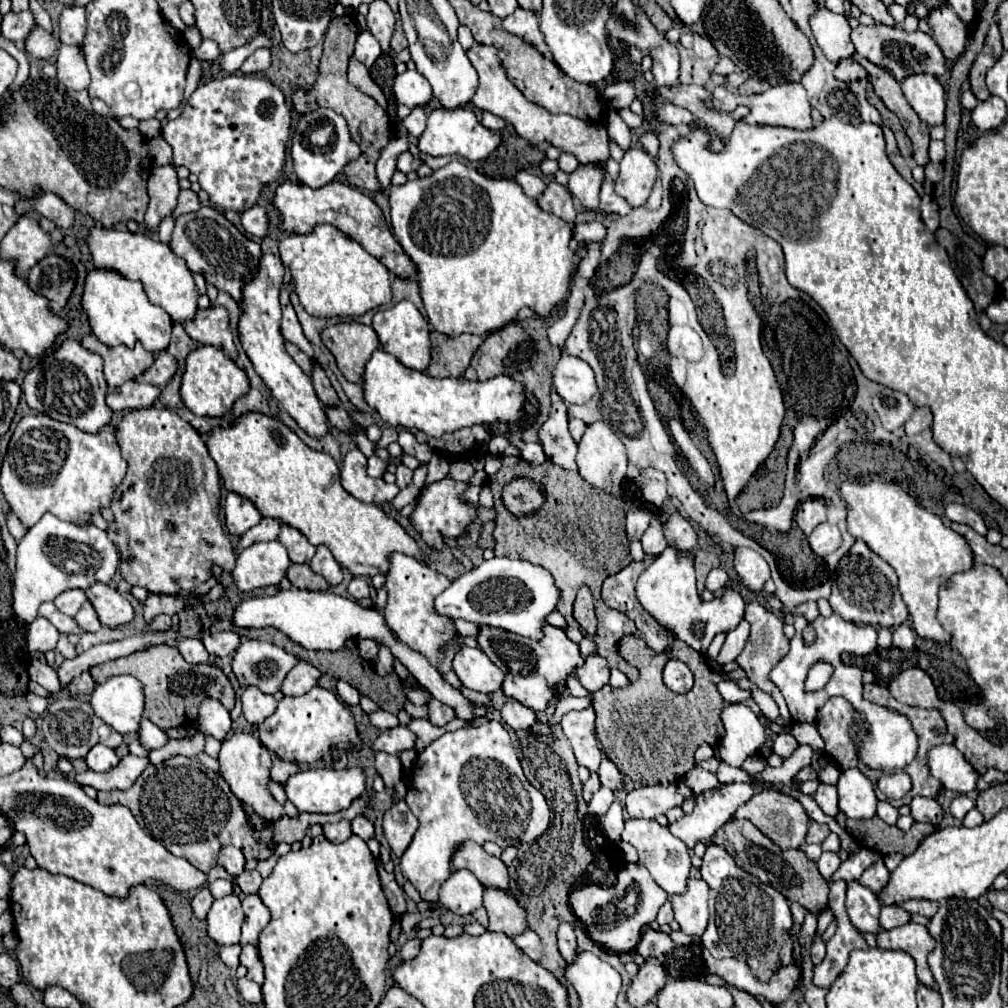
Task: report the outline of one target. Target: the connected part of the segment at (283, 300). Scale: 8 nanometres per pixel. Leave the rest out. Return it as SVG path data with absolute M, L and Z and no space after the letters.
M286 290L280 292L280 304L282 304L282 326L280 326L282 336L284 336L288 342L296 344L300 350L304 350L310 358L314 358L314 348L312 348L312 344L306 340L306 336L302 334L300 322L298 322L298 318L296 318L296 312L294 312L290 300L288 300L288 292L286 292Z

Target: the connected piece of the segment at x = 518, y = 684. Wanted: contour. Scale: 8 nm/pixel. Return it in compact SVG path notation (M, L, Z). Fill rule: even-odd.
M544 624L542 640L528 640L524 636L516 636L514 632L504 632L500 628L480 628L476 640L478 648L506 674L502 684L504 694L536 712L544 710L552 700L548 688L556 684L560 692L564 692L564 682L568 674L572 674L584 662L578 652L578 646L564 634L564 630L550 624Z

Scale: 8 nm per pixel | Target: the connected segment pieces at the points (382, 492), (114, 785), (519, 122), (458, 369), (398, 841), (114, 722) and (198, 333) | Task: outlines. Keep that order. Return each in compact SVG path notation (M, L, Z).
M354 448L344 456L342 462L342 486L348 494L366 504L382 506L398 494L396 484L388 484L382 478L372 478L366 472L366 456Z
M126 754L120 764L104 774L86 770L86 774L76 774L76 782L82 786L92 786L96 790L128 790L136 778L140 776L140 772L144 772L144 768L150 766L150 758L148 756L132 756Z
M474 44L470 50L466 50L472 66L478 72L480 84L478 90L472 98L472 104L480 110L492 112L500 118L504 118L506 122L510 122L516 132L526 138L528 142L532 142L534 146L548 142L564 152L574 154L580 164L598 164L598 166L606 166L608 160L608 134L604 126L592 124L592 122L584 122L580 118L574 118L570 114L552 114L532 102L528 102L522 92L508 80L506 72L504 72L504 64L500 64L500 56L496 52L496 48L486 46L486 44Z
M432 332L430 342L432 362L424 372L432 378L448 378L464 374L472 360L472 354L482 344L482 338L474 334L460 334L456 338L450 338L442 332Z
M404 800L396 802L386 814L384 814L384 836L392 848L392 852L396 856L402 856L404 850L410 846L416 828L418 828L418 820L416 816L410 812L408 804Z
M112 676L94 688L90 706L116 732L136 734L144 710L142 684L134 676Z
M210 306L210 308L198 310L194 320L184 322L184 328L186 328L186 334L196 344L212 344L222 348L232 360L238 358L234 338L230 332L228 312L224 306Z

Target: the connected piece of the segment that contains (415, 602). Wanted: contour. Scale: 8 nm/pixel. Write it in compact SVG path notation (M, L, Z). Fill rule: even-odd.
M394 552L392 556L388 556L388 560L390 560L390 570L386 574L388 604L384 608L386 624L396 632L396 636L404 644L408 644L410 648L422 652L430 660L430 664L434 664L438 668L440 674L448 672L450 664L452 664L452 658L454 658L454 652L458 648L450 648L448 652L440 652L440 648L456 632L450 626L450 618L434 614L432 604L434 604L434 598L450 586L450 580L446 576L430 570L426 564L418 562L416 558L406 556L402 552Z

